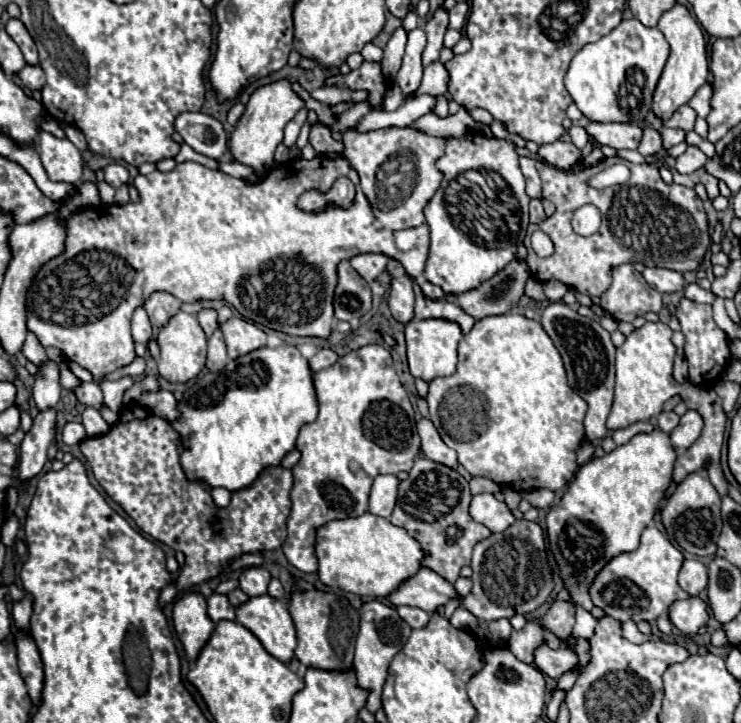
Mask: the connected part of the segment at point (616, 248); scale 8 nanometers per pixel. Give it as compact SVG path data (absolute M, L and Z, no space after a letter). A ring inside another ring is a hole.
M615 157L615 159L605 159L595 167L585 167L581 171L577 169L563 171L543 161L537 161L537 171L543 181L541 197L553 201L557 207L557 211L549 219L545 219L539 225L531 225L527 229L527 239L525 239L525 247L529 251L527 265L533 277L539 279L541 283L557 279L583 295L599 297L601 293L607 291L611 283L611 271L617 265L643 263L645 267L673 269L673 265L677 263L687 263L687 261L701 263L707 249L711 247L707 215L703 211L703 201L697 197L695 189L687 189L677 183L665 183L655 165L649 163L635 165L621 157ZM615 163L625 163L629 167L631 177L627 183L605 187L599 191L587 185L587 177ZM587 203L595 205L601 211L603 223L597 233L589 237L579 237L571 229L569 219L575 209ZM535 229L545 231L555 243L555 253L547 259L537 257L537 253L531 247L529 237Z

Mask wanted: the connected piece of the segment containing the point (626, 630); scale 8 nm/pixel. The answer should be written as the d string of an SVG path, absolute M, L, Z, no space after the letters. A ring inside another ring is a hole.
M633 621L621 623L621 633L623 633L623 637L625 637L627 641L631 641L631 643L643 643L643 641L647 639L647 635L643 635L643 633L637 631L637 625L635 625Z

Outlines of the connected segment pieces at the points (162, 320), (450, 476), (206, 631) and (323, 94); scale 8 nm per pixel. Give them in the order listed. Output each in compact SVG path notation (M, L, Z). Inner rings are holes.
M155 291L151 297L145 301L145 311L149 313L149 319L153 325L163 327L181 307L181 301L165 291Z
M417 455L409 477L399 483L399 499L389 519L393 525L403 527L413 539L419 541L423 551L427 551L421 565L433 569L449 583L455 583L461 567L469 565L473 547L491 535L485 525L471 519L467 511L469 501L469 485L455 469Z
M187 593L177 599L173 605L173 627L183 643L187 659L195 661L215 627L207 615L205 597L199 593Z
M321 87L312 92L312 97L327 105L335 105L341 101L363 101L367 97L365 91L349 91L335 87Z

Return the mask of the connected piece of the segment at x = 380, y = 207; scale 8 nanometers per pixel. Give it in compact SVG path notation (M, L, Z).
M387 127L371 133L347 131L343 135L343 145L343 157L349 159L351 167L361 177L361 189L371 203L377 229L399 231L425 223L423 207L441 183L435 161L443 155L445 139L429 137L409 127Z

